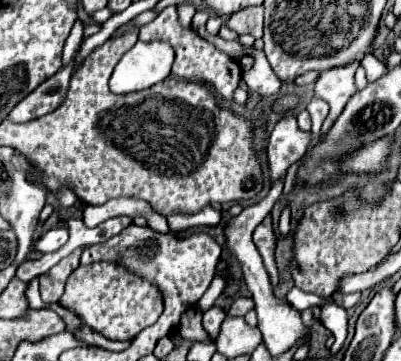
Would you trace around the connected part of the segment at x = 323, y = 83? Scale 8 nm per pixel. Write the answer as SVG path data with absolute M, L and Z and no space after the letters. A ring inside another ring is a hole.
M348 64L320 72L316 80L316 98L322 98L330 104L330 114L323 123L320 134L324 135L328 132L334 120L344 110L346 102L352 98L352 94L356 94L356 84L354 84L356 68L358 68L356 64Z

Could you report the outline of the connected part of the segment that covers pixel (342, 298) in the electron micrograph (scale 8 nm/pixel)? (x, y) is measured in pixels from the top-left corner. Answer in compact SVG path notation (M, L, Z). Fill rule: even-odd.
M352 292L352 294L334 294L334 302L338 304L338 306L342 306L342 308L352 308L352 306L356 306L358 302L360 302L360 292Z

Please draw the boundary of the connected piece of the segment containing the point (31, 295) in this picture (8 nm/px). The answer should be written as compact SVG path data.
M30 280L30 286L28 286L28 302L34 310L42 310L42 308L48 308L48 304L42 302L40 298L40 292L38 292L38 280Z

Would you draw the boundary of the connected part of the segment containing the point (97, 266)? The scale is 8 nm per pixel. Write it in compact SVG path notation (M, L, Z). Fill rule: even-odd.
M92 262L88 266L78 266L72 272L60 306L74 312L86 326L108 340L130 340L160 318L164 296L154 282L130 272L118 262Z

